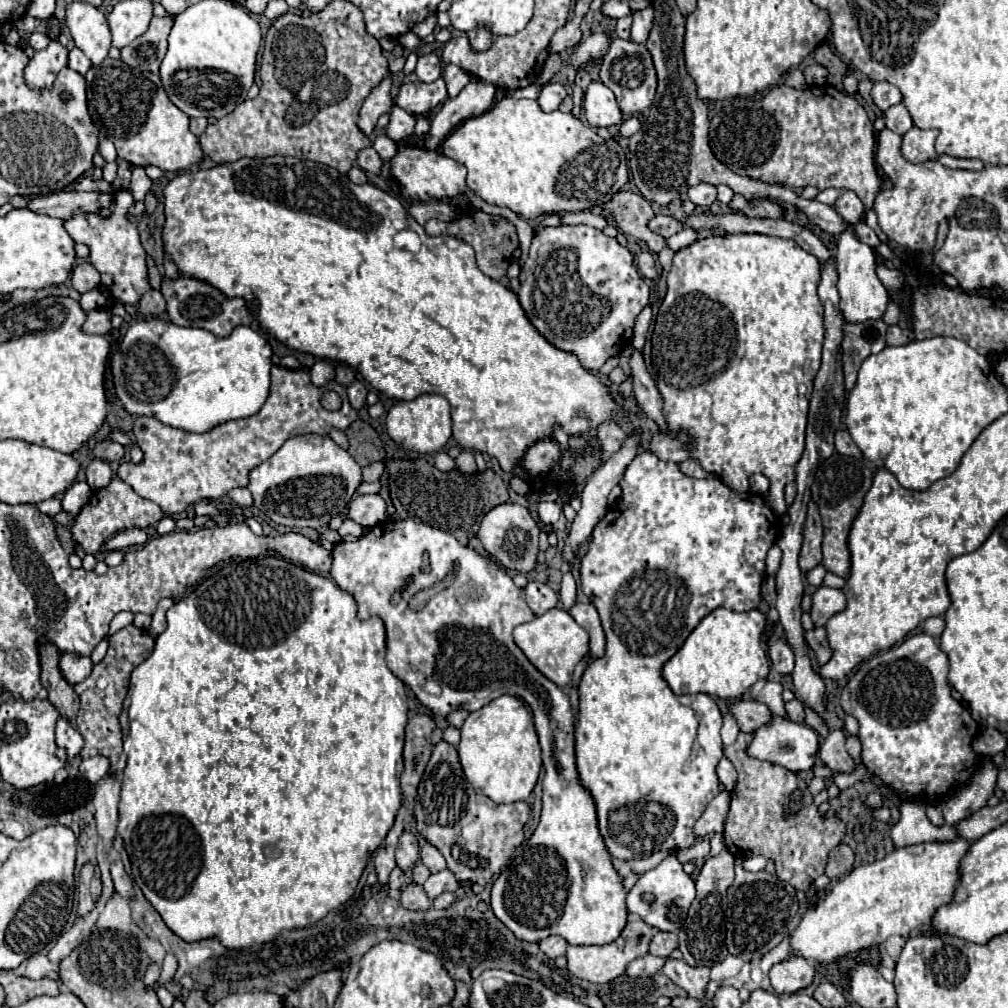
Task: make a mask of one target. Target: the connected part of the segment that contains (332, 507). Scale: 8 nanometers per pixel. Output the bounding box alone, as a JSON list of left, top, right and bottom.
[247,435,361,543]

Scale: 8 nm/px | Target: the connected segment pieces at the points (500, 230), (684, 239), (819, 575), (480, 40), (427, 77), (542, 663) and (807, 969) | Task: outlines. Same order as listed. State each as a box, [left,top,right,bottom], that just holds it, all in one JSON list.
[[425,211,519,281],[669,229,697,251],[805,565,825,587],[467,27,493,51],[415,53,443,83],[513,609,589,687],[769,957,815,993]]

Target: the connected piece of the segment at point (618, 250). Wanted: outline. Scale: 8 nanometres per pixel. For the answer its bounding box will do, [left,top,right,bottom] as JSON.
[517,225,649,371]

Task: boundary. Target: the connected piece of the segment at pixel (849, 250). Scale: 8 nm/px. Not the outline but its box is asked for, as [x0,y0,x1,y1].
[835,225,889,323]

